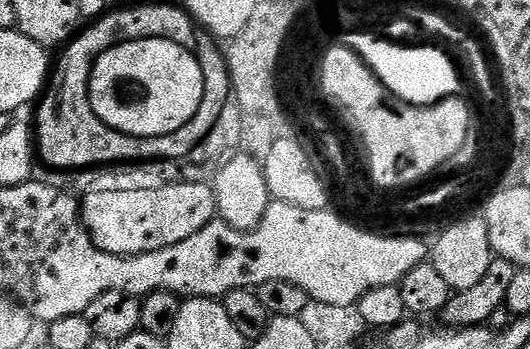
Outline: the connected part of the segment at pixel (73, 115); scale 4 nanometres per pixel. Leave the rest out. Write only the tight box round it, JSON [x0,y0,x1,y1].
[35,76,128,168]

